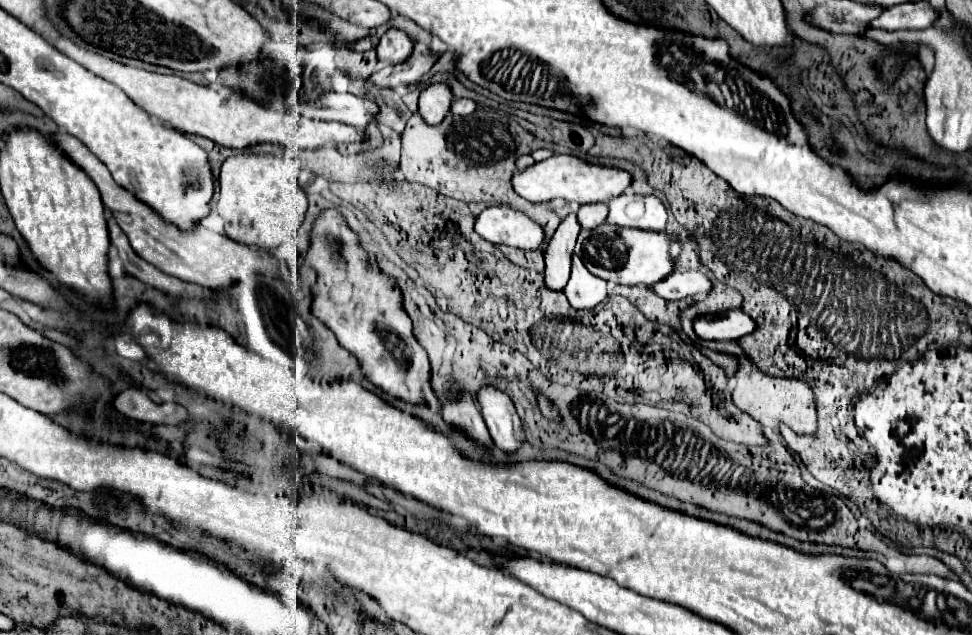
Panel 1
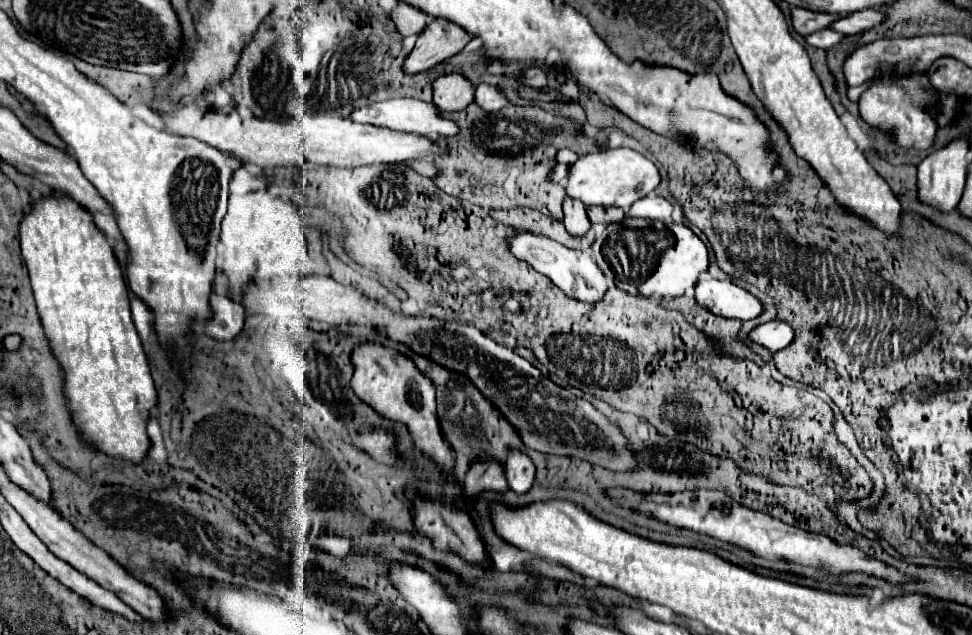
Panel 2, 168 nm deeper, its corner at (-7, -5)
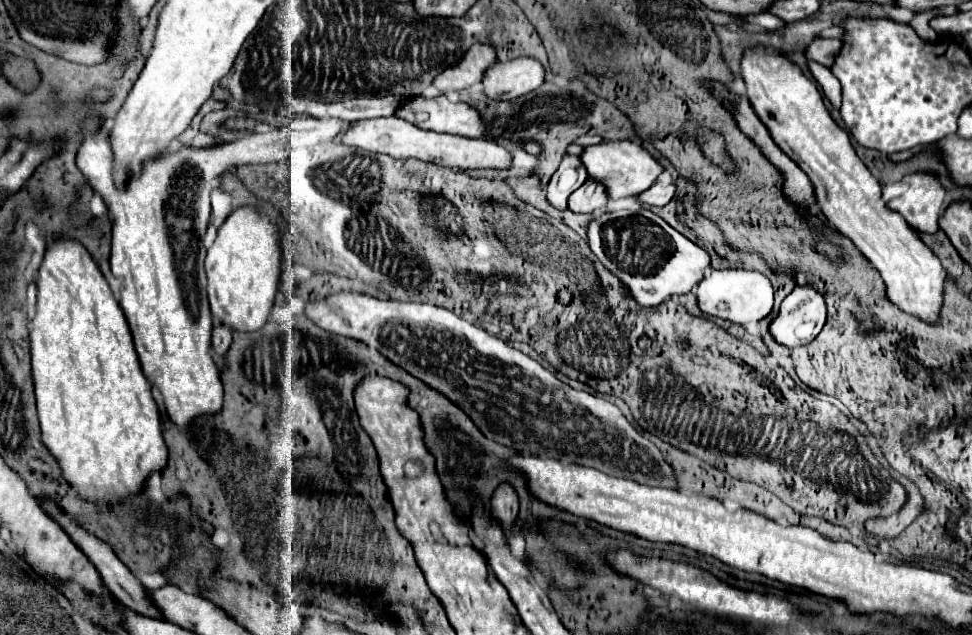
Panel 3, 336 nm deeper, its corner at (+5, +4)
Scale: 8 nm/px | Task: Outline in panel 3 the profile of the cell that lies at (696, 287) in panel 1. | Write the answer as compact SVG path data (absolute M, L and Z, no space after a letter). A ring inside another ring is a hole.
M705 269L703 279L697 285L697 303L705 315L729 319L733 323L755 323L769 315L773 307L773 287L771 281L757 271L745 269Z

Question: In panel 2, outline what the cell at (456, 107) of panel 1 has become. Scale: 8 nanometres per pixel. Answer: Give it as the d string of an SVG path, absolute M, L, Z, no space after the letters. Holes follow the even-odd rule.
M479 84L477 92L475 92L475 102L485 110L485 112L497 112L503 106L509 104L507 96L503 92L499 92L495 86L491 84Z

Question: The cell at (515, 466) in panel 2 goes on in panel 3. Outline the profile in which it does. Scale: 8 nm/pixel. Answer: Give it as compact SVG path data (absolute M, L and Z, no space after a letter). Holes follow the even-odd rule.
M501 483L491 497L491 513L503 527L511 527L519 513L519 497L511 483Z

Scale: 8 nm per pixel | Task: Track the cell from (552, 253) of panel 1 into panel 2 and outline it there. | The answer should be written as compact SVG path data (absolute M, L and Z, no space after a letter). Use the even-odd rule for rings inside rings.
M571 196L563 198L563 224L567 232L573 236L583 236L591 228L591 222L587 218L587 212L581 200L575 200Z

